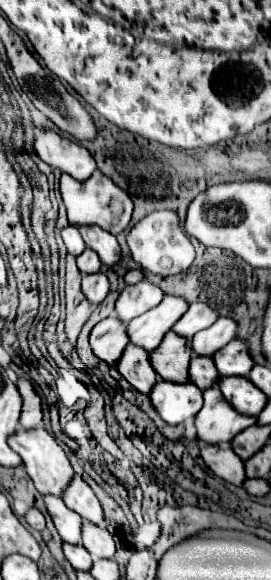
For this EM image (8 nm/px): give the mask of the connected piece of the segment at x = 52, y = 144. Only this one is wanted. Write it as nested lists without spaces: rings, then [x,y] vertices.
[[[39,131],[35,151],[51,167],[59,167],[63,173],[69,173],[79,181],[89,179],[95,171],[95,159],[91,153],[79,143],[71,143],[69,139],[57,135],[55,131]]]

